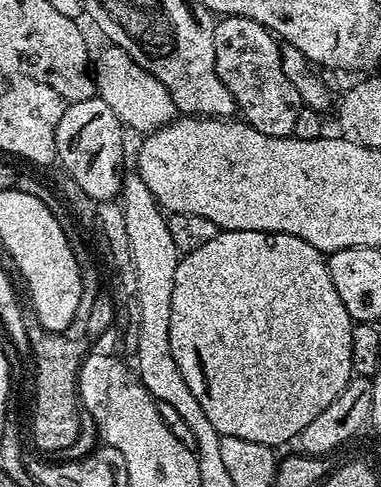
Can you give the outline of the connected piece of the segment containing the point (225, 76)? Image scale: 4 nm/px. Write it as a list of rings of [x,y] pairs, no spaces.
[[[224,16],[213,35],[215,66],[221,83],[229,87],[242,120],[270,137],[289,137],[304,103],[281,67],[280,42],[270,29],[244,17]]]

